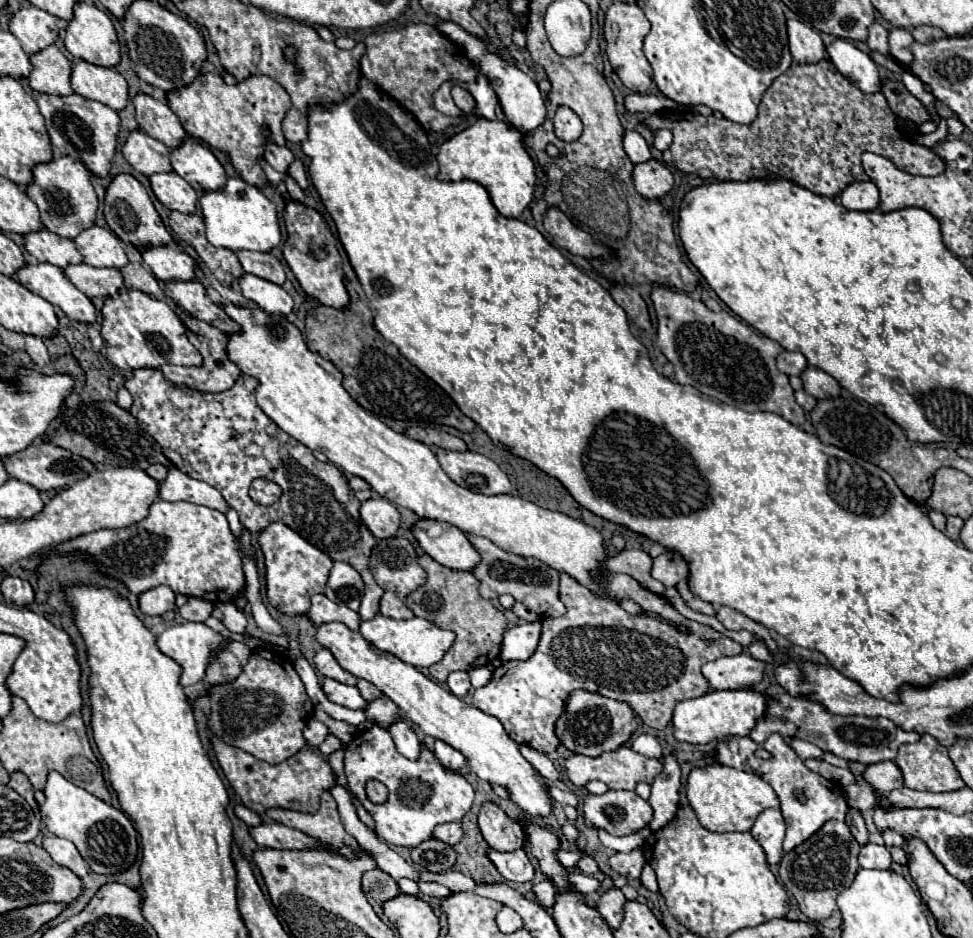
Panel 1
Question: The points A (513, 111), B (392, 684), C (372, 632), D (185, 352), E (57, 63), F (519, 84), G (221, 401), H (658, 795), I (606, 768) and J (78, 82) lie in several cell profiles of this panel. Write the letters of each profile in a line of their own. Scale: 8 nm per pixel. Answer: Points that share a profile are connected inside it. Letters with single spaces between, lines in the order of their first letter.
A F
B
C
D
E
G
H
I
J

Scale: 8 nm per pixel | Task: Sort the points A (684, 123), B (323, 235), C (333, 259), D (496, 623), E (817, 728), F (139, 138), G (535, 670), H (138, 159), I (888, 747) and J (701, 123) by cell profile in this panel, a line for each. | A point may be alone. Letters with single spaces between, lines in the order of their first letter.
A J
B C
D
E I
F H
G

